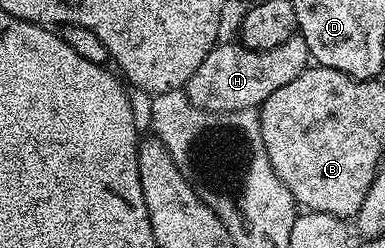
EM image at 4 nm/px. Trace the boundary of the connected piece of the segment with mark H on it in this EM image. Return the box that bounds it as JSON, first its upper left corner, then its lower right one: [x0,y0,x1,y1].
[183,32,311,114]

